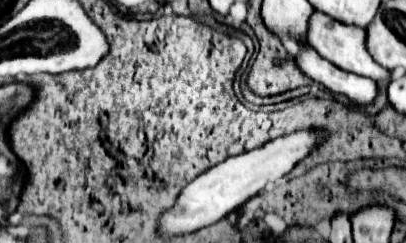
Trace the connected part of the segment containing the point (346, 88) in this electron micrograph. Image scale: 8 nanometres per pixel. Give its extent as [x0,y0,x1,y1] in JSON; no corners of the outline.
[293,44,377,106]

